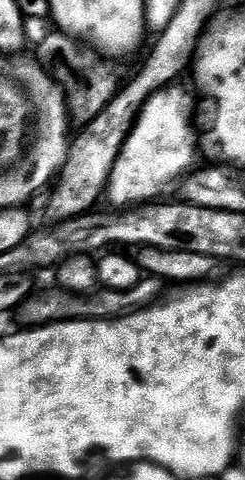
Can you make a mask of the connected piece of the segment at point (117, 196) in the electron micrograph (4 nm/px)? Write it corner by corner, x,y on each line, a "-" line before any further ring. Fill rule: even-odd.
171,87
166,91
153,93
147,100
147,104
140,110
138,120
133,125
131,133
119,153
119,158
116,159
111,178
106,186
106,196
111,196
113,204
131,207
136,203
154,202
158,198
155,196
162,191
167,181
173,180
172,182
174,182
176,179
182,178
192,168
190,165
191,159
195,155
195,143
191,135
191,101
181,90
175,88
179,87

